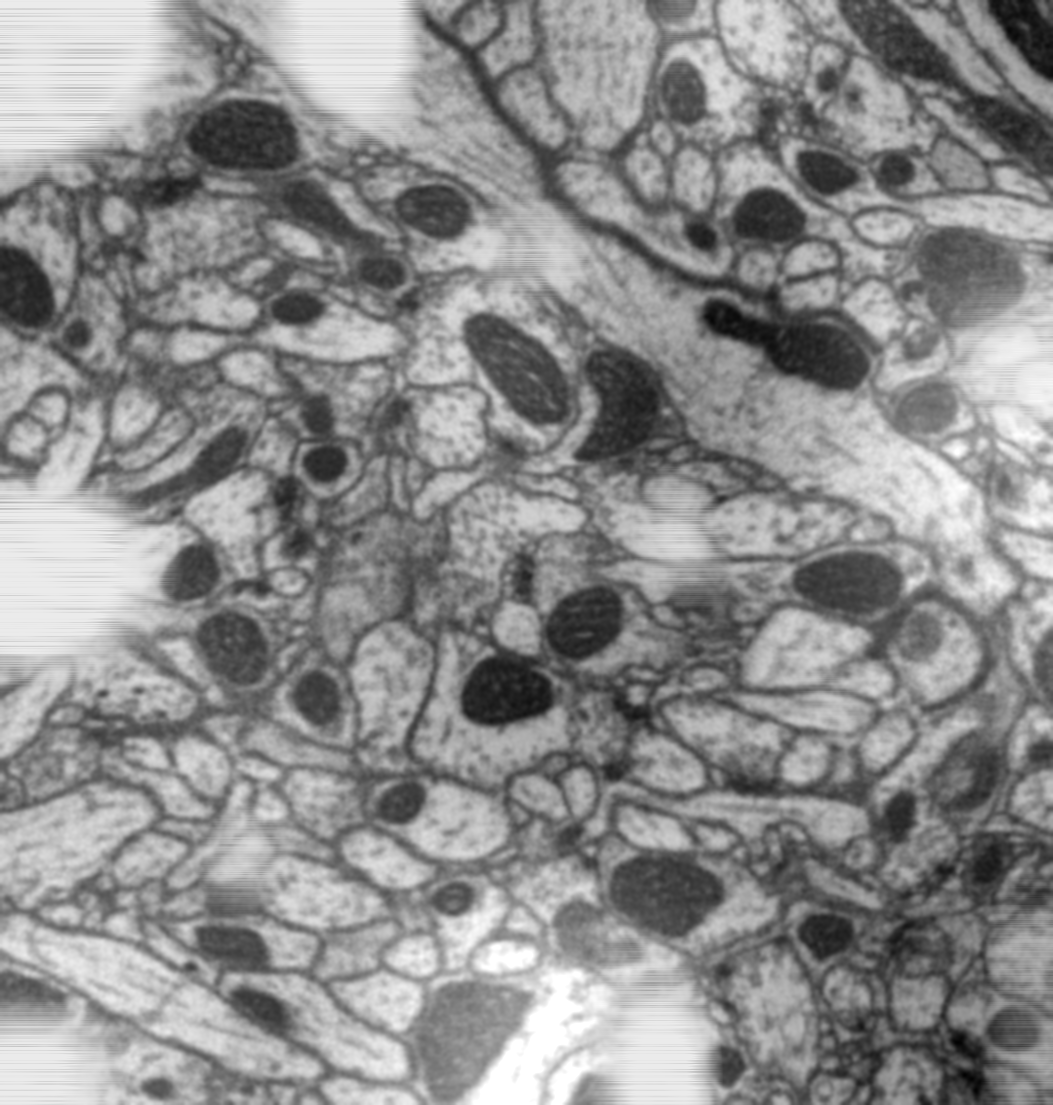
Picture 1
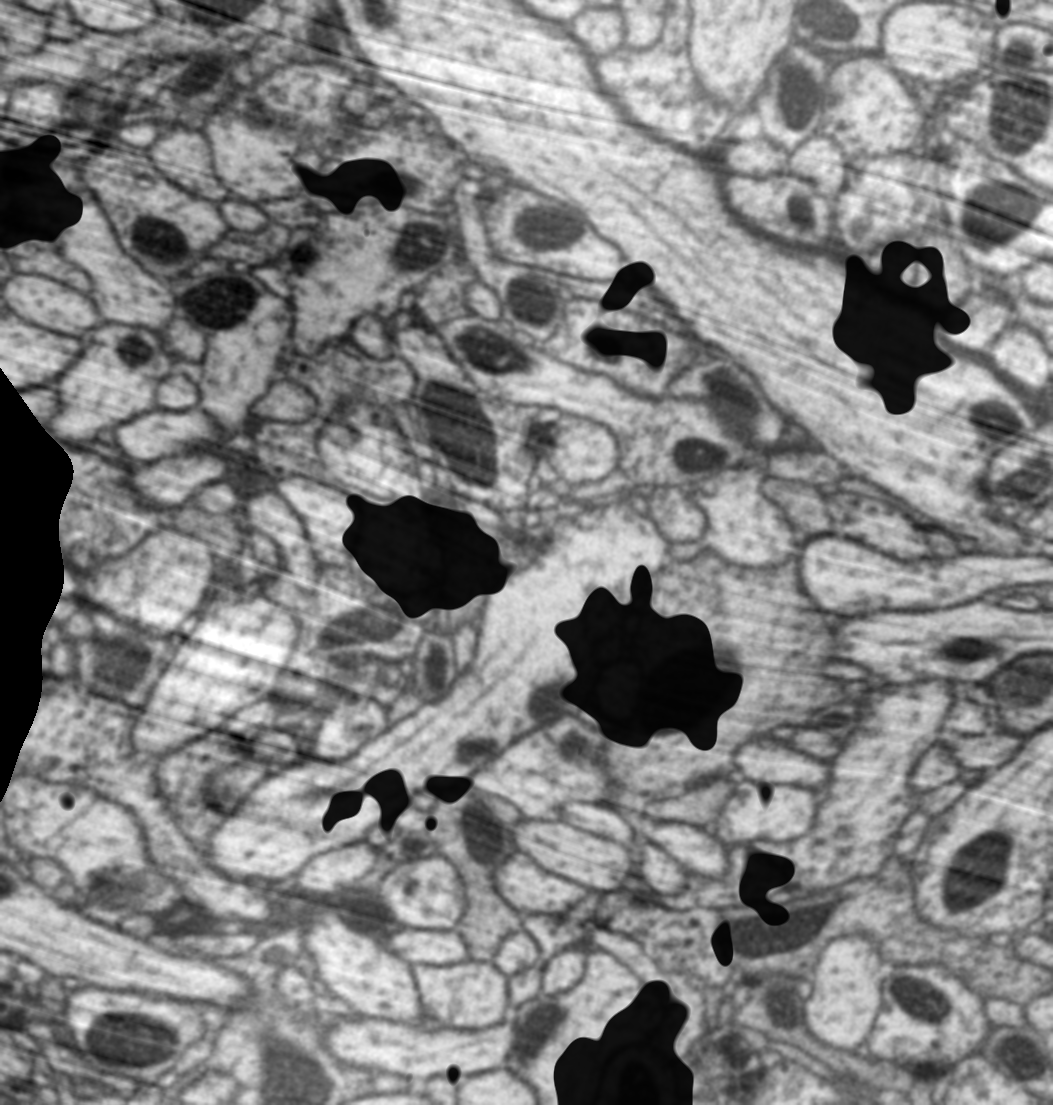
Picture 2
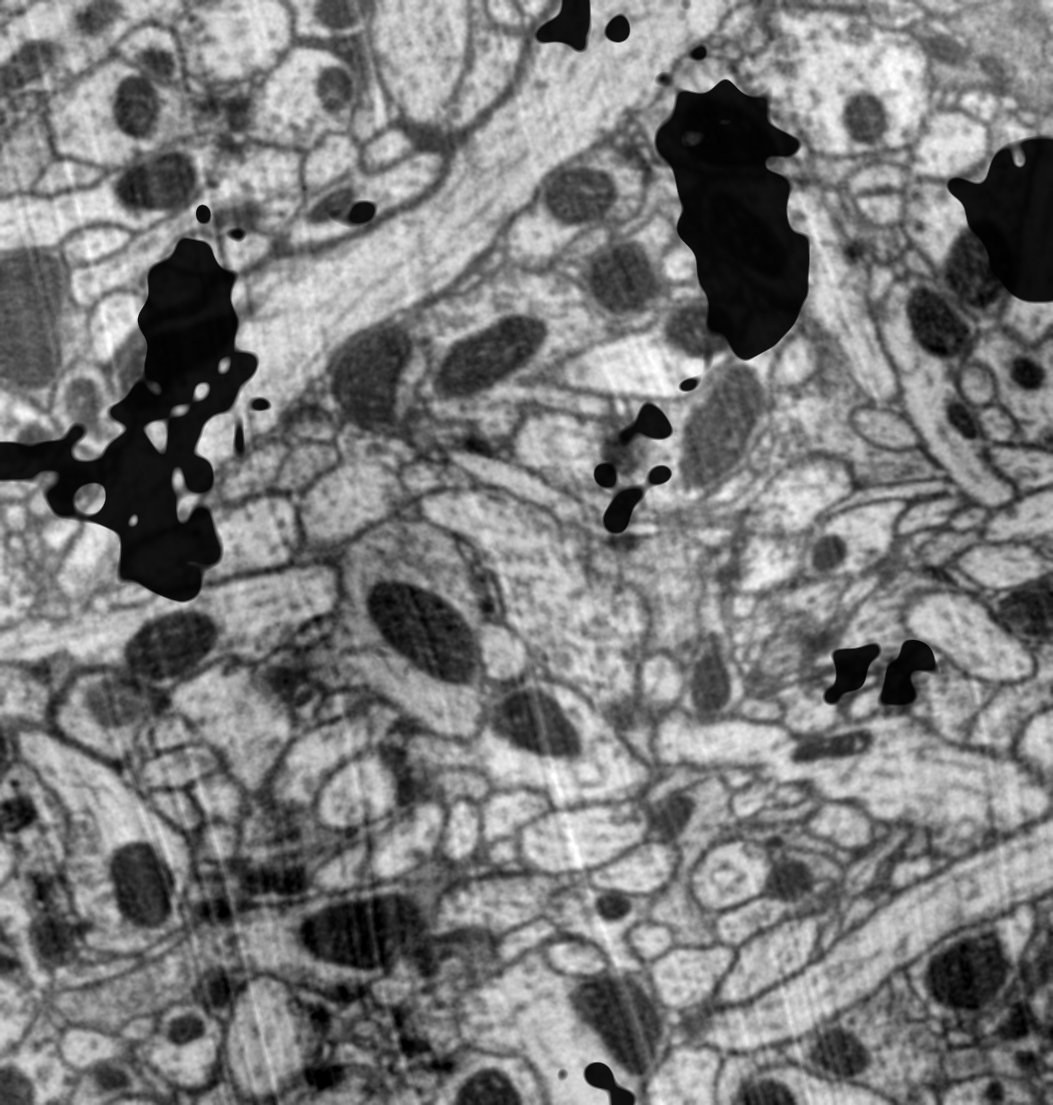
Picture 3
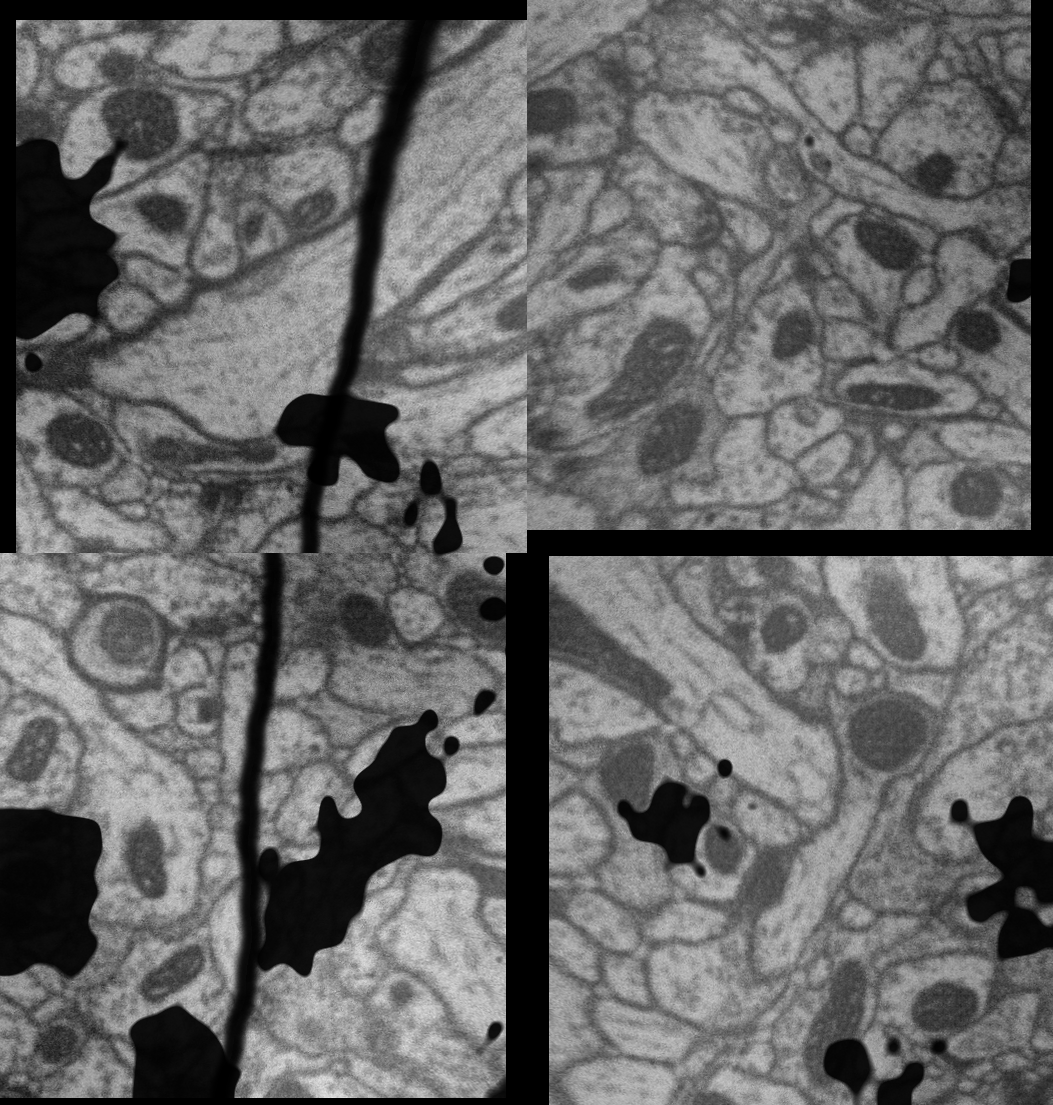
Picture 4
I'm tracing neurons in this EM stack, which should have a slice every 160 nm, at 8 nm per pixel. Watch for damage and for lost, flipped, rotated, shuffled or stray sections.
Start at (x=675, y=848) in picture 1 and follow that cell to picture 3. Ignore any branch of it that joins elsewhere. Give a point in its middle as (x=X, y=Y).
(x=407, y=845)

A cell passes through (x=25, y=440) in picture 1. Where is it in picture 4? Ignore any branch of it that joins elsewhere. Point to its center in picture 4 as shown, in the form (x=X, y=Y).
(x=938, y=356)

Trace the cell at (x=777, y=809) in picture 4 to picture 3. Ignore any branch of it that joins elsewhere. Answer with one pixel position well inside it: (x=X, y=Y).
(x=846, y=825)

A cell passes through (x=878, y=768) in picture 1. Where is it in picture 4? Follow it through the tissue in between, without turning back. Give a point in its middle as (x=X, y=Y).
(x=205, y=763)

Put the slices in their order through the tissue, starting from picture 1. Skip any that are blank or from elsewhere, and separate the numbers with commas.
1, 3, 2, 4

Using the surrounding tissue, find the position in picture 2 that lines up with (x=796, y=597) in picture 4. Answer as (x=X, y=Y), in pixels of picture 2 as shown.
(x=341, y=657)

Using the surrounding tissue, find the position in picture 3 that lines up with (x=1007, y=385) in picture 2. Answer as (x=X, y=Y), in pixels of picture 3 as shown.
(x=127, y=333)

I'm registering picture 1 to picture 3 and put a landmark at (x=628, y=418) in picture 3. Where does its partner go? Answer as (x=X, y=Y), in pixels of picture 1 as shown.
(x=397, y=384)

